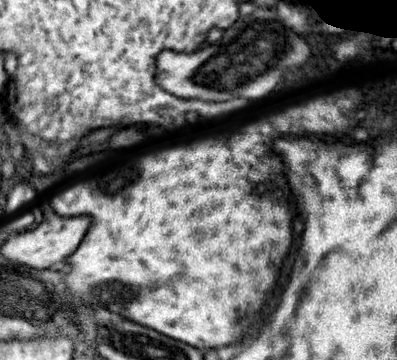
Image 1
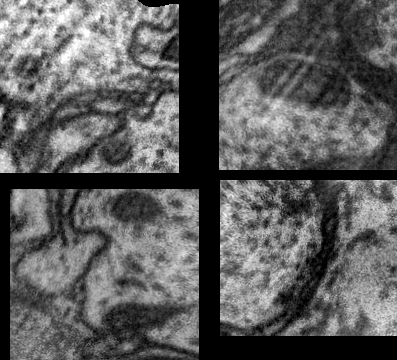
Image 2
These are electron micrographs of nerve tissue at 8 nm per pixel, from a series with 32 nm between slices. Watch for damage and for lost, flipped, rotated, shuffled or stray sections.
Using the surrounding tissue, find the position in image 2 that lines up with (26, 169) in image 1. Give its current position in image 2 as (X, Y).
(5, 128)

